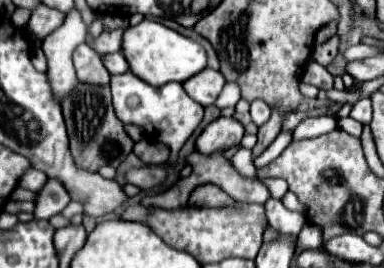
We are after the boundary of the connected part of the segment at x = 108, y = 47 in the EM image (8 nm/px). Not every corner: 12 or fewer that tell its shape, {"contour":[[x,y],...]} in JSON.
{"contour":[[123,29],[103,31],[89,45],[99,55],[121,49]]}

